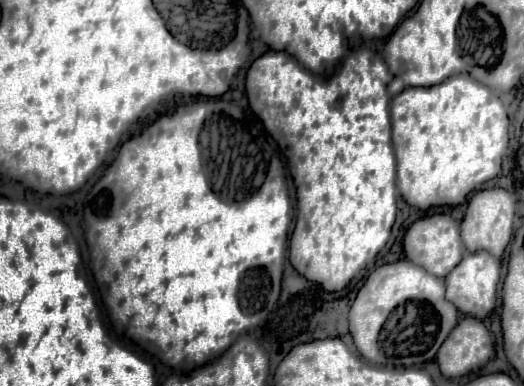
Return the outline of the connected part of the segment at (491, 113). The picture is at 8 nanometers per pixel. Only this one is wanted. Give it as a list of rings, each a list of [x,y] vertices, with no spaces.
[[[454,74],[454,76],[446,78],[444,82],[428,86],[428,88],[422,88],[422,86],[418,86],[418,88],[416,86],[404,88],[398,96],[392,98],[390,120],[392,120],[392,146],[394,146],[394,154],[396,154],[396,186],[398,186],[400,194],[402,194],[402,198],[406,198],[406,202],[410,206],[416,206],[418,210],[428,210],[430,206],[462,204],[468,194],[476,192],[484,182],[488,182],[488,180],[492,180],[492,178],[496,178],[500,174],[502,156],[504,156],[504,150],[508,146],[508,114],[506,114],[504,104],[500,102],[498,94],[494,90],[490,90],[488,86],[484,86],[482,82],[474,80],[468,74]]]

